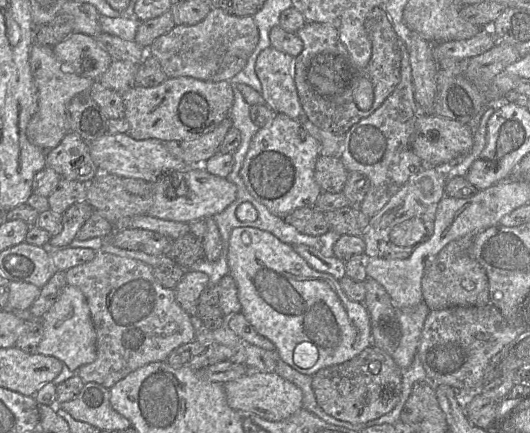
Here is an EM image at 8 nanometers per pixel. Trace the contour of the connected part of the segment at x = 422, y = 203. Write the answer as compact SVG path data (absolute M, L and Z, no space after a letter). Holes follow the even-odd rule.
M425 166L411 177L369 221L369 225L361 236L365 242L364 258L406 259L423 242L427 241L434 231L434 221L439 201L445 196L446 175L439 173L436 167ZM411 218L420 219L426 229L422 241L416 246L402 247L393 244L390 232L397 224Z

